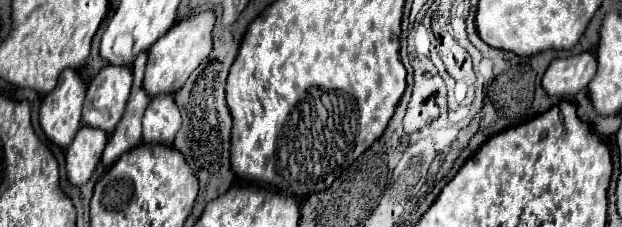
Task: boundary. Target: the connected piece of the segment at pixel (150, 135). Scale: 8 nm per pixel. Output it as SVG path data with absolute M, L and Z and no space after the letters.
M173 95L153 97L143 115L143 143L173 145L179 127L181 113L173 101Z

